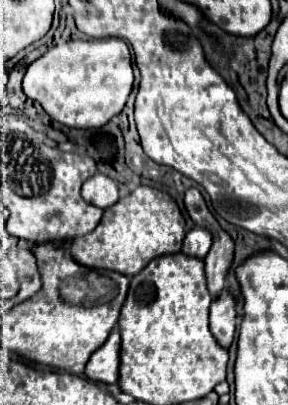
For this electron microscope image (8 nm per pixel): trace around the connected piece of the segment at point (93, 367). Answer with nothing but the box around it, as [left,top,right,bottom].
[85,327,119,383]

